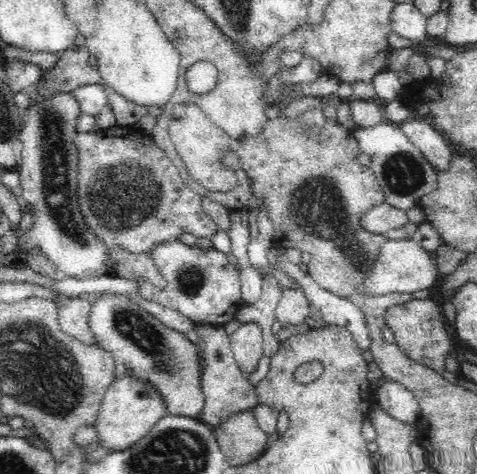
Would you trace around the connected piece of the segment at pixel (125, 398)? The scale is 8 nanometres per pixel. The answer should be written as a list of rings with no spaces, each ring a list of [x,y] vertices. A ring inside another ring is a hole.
[[[120,378],[106,392],[100,408],[100,418],[96,422],[98,436],[102,440],[100,446],[108,448],[108,452],[128,450],[138,440],[142,440],[162,418],[168,416],[168,406],[164,406],[164,398],[154,386],[148,382],[136,382],[136,378]]]

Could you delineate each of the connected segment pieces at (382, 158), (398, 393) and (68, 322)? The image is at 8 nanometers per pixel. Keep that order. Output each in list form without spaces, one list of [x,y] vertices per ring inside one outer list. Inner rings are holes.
[[[378,124],[374,128],[354,128],[354,140],[358,144],[360,154],[370,156],[368,168],[374,172],[378,186],[384,192],[384,202],[398,210],[410,210],[420,206],[420,200],[426,194],[438,190],[438,172],[420,150],[416,150],[406,138],[404,130],[398,124]]]
[[[386,378],[380,384],[380,388],[374,390],[374,394],[376,394],[378,406],[388,416],[392,416],[396,422],[402,422],[402,424],[418,424],[418,418],[422,418],[418,400],[402,384]]]
[[[50,298],[58,306],[58,326],[62,328],[62,334],[72,336],[74,340],[80,340],[86,346],[96,346],[92,328],[88,328],[88,316],[92,310],[90,300],[78,300],[78,298]]]

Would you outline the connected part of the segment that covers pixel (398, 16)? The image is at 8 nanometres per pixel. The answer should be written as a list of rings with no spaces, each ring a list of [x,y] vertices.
[[[396,4],[392,12],[392,32],[418,44],[428,40],[428,18],[416,10],[414,4]]]

